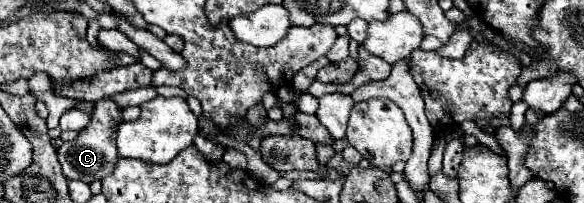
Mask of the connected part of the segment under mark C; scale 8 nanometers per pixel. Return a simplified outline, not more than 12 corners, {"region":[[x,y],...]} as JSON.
{"region":[[95,103],[89,125],[57,151],[67,179],[91,183],[119,161],[121,109]]}

